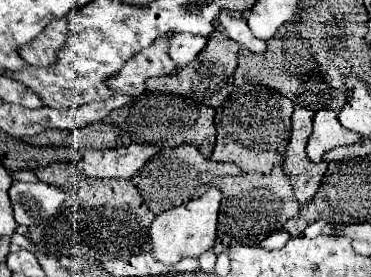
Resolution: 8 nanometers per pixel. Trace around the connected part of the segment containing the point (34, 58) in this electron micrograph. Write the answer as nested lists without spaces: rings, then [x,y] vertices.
[[[66,18],[52,20],[32,42],[26,46],[20,46],[18,54],[24,58],[26,64],[32,66],[48,66],[56,62],[56,54],[60,46],[64,46],[68,36],[68,24]]]

